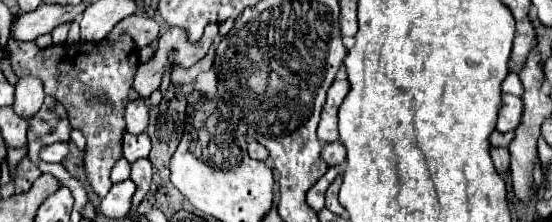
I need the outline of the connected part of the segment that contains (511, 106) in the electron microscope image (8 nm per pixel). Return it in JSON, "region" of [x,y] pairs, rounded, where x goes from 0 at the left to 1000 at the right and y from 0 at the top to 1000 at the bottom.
{"region":[[[911,423],[911,486],[904,505],[900,586],[904,595],[929,595],[933,568],[940,568],[947,523],[947,450],[926,423]]]}

